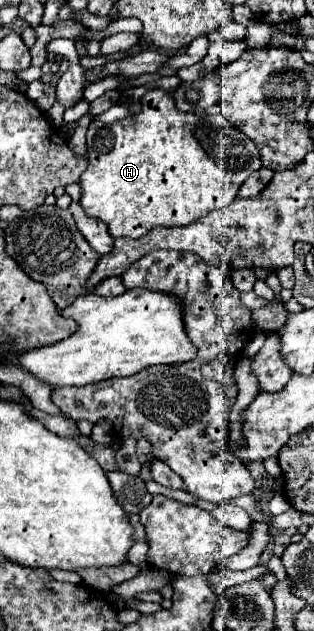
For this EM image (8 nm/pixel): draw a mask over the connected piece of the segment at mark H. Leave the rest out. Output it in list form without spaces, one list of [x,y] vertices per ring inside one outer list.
[[[149,90],[141,98],[141,104],[143,110],[135,116],[113,124],[91,122],[87,130],[89,168],[81,174],[79,204],[87,216],[103,220],[113,238],[141,238],[157,226],[189,226],[211,210],[229,206],[237,198],[241,184],[261,168],[259,152],[251,138],[239,134],[223,114],[207,118],[191,112],[183,114],[165,90]]]

